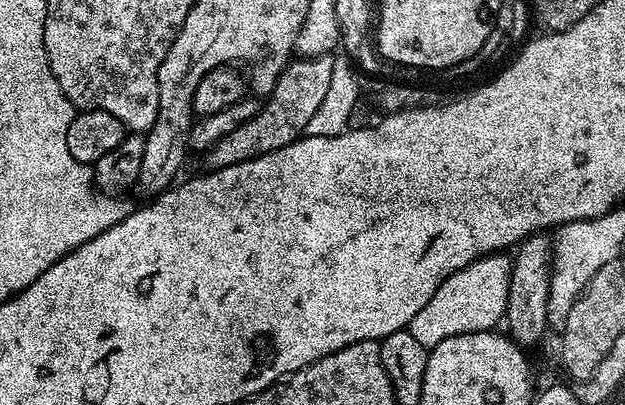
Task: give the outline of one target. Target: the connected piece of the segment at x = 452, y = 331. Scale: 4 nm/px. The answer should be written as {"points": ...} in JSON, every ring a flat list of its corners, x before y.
{"points":[[495,254,481,256,464,270,456,270,428,298,428,306,412,318,409,332,420,346,428,350,435,348,444,338,456,338,456,334,472,334,497,329,503,323,508,306,508,286,510,285,510,269,512,260,509,255]]}

